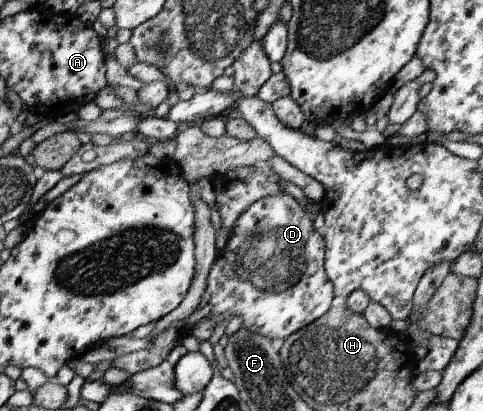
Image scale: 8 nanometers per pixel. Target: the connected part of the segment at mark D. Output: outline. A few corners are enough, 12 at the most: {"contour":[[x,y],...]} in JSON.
{"contour":[[285,191],[236,219],[200,304],[111,366],[158,366],[200,320],[286,340],[330,309],[324,239]]}

